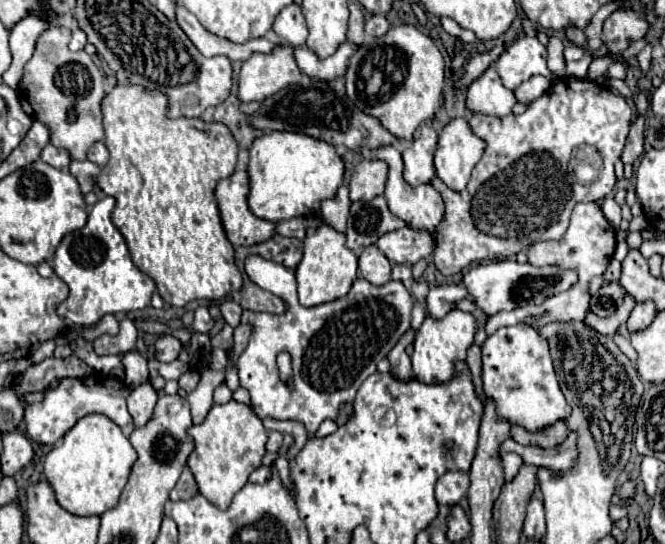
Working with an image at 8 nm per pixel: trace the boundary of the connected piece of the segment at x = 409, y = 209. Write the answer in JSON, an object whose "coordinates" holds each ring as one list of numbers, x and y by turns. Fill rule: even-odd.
{"coordinates":[[388,145,388,147,376,149,374,159,382,159,390,167,388,185,386,185,386,191,384,191,384,197,388,199,390,211,396,217,400,217,408,227,412,227,414,231,428,231,432,235,432,239,438,239,438,229,440,229,440,223,444,221,444,199,442,199,442,195,430,183,410,187,404,181,404,177,402,177,402,155,400,155,400,151,396,147]]}

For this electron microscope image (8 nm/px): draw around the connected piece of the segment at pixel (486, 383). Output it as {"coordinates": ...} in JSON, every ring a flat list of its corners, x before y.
{"coordinates":[[520,323,520,325,514,325,514,327,500,327,500,331,492,333,486,337,486,341,482,343,482,389,484,389,484,395,486,399,492,399,492,403,496,403,496,417,498,419,504,419,508,421,512,427,516,423,520,423,520,427,528,427,528,431,540,431,540,427,550,427,552,423,560,421,560,419,566,419,568,417,568,401,564,399,564,393,560,391,560,385,558,385,558,377,554,373,554,363,552,363,552,357,550,357,550,345,548,341,540,335,538,329,534,329,532,325,526,325,526,323]]}

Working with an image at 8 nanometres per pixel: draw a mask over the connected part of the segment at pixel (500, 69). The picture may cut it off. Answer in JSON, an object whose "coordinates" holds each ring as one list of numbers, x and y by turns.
{"coordinates":[[526,35,510,43,492,67,508,89,516,89,522,81,534,75,550,75,546,67,546,47,536,37]]}

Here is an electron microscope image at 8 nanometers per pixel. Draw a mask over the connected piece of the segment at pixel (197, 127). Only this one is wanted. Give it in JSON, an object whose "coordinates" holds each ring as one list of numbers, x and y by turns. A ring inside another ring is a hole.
{"coordinates":[[116,85,102,99,106,147,110,151,108,165,100,171,98,187,116,199,112,223,124,235,134,265,148,273,158,287,160,297,184,307,192,299,220,301,242,287,242,275,234,263,234,249,224,235,214,187,220,179,234,173,238,161,238,143,230,129,222,123,206,123,202,119,168,119,168,97,160,91,144,91,136,85]]}

